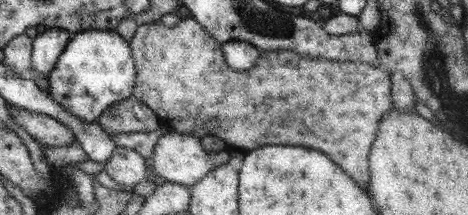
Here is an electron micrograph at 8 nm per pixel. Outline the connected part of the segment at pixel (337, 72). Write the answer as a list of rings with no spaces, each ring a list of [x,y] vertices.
[[[185,18],[175,26],[165,27],[160,21],[153,23],[138,25],[134,38],[129,40],[132,44],[133,55],[136,57],[137,85],[135,87],[135,97],[143,102],[147,107],[151,108],[155,115],[166,123],[168,127],[183,135],[192,135],[198,137],[194,132],[198,129],[209,131],[209,135],[215,136],[223,140],[227,145],[240,149],[243,152],[251,152],[253,149],[263,147],[263,145],[299,145],[299,147],[317,147],[317,151],[325,151],[325,155],[331,155],[335,163],[341,165],[342,168],[352,176],[352,179],[357,179],[360,187],[369,187],[369,155],[372,152],[372,147],[375,145],[377,135],[380,132],[380,122],[385,114],[395,109],[393,98],[391,97],[391,79],[390,71],[385,71],[382,67],[376,68],[369,64],[355,60],[349,61],[333,61],[321,58],[312,58],[302,56],[294,51],[268,51],[261,54],[257,59],[255,66],[247,71],[235,71],[229,67],[227,60],[224,58],[222,44],[213,36],[209,35],[208,30],[195,18]]]

